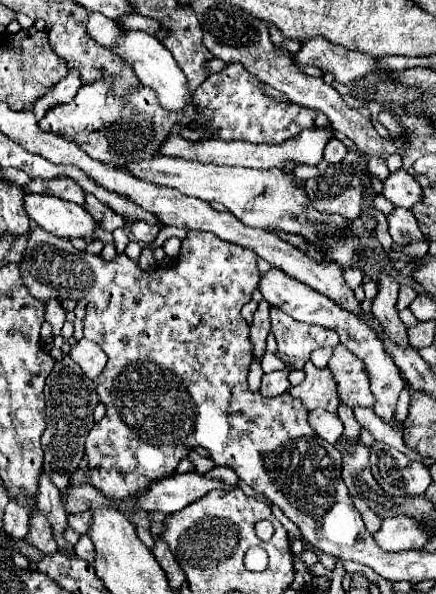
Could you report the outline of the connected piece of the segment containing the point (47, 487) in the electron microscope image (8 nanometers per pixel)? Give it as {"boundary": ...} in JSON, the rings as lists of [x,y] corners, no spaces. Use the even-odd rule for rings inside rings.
{"boundary":[[[41,472],[39,478],[39,490],[35,496],[37,502],[37,510],[45,510],[45,514],[49,514],[49,518],[53,518],[53,530],[57,530],[57,544],[61,546],[61,550],[73,550],[73,546],[69,546],[61,534],[67,528],[67,512],[61,510],[61,500],[59,500],[61,492],[59,488],[51,482],[51,478]]]}

